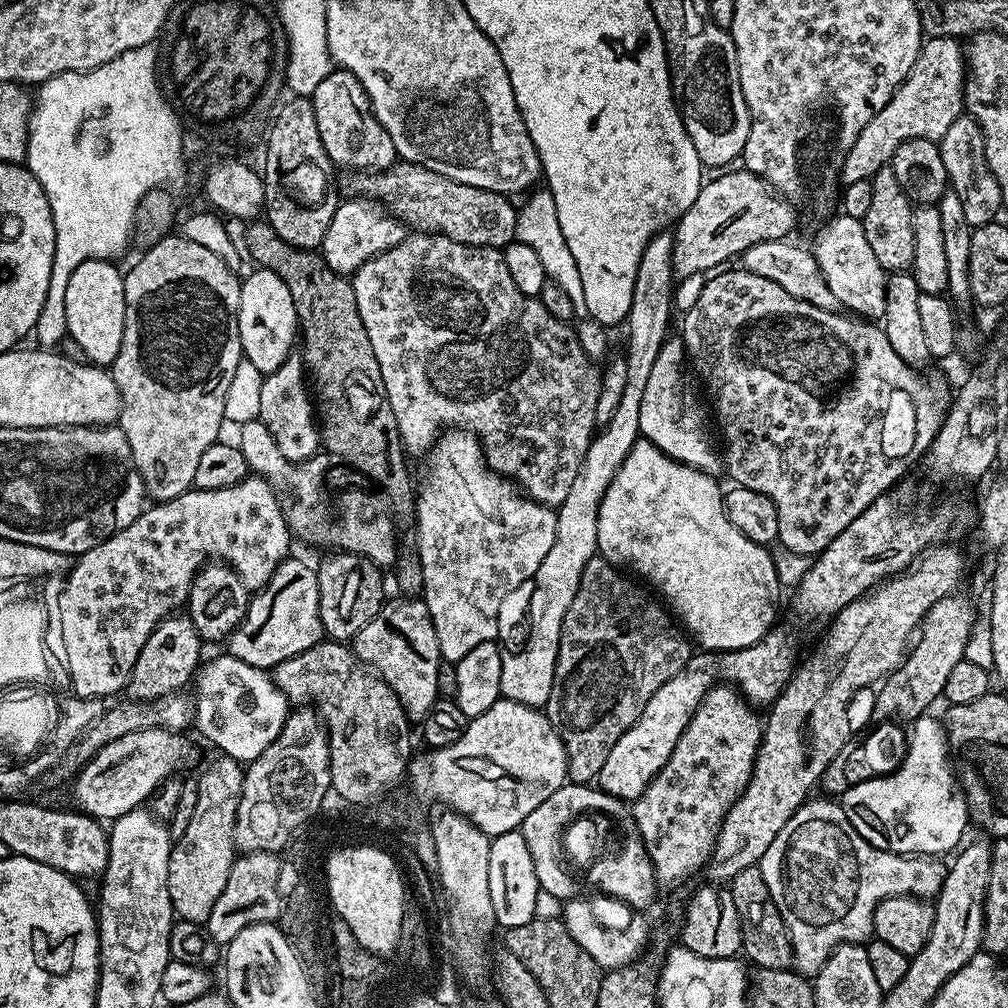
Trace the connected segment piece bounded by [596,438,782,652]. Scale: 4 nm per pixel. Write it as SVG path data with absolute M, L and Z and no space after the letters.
M643 438L637 439L636 445L632 447L630 454L626 454L622 466L614 474L614 478L610 482L610 486L606 490L606 494L600 503L600 509L598 510L598 538L596 539L596 547L599 555L607 560L608 563L623 566L625 569L633 568L633 570L628 570L635 573L641 581L651 585L657 593L660 591L661 594L659 593L659 595L666 601L671 615L678 618L679 623L691 633L694 640L694 635L696 635L697 641L695 640L695 643L697 645L700 643L701 645L699 647L701 649L710 652L733 652L734 650L742 650L743 648L754 646L763 636L768 635L770 629L775 625L772 623L776 620L776 599L780 596L782 585L778 578L778 574L774 570L771 551L769 551L765 545L752 542L750 538L746 538L746 534L742 534L742 530L738 530L738 526L734 526L734 522L730 522L730 518L724 509L724 492L722 488L716 485L716 479L717 477L715 475L703 472L697 468L692 468L688 464L683 464L667 456L658 446L651 444L649 440Z

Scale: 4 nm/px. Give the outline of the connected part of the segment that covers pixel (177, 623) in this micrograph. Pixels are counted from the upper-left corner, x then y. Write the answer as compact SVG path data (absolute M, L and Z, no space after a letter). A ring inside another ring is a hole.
M187 614L167 616L152 631L150 638L146 638L146 646L142 646L142 654L138 654L138 662L134 662L134 670L128 679L127 695L133 700L143 702L177 695L183 689L180 687L195 677L202 663L200 647L202 641L191 617Z

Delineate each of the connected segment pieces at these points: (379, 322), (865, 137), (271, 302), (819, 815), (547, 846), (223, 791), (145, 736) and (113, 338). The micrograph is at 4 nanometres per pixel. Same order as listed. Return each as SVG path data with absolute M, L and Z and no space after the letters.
M413 231L402 242L398 242L398 246L388 248L382 254L370 258L370 262L363 264L354 273L351 281L354 302L358 302L362 326L366 326L370 346L374 346L374 358L378 358L378 366L382 370L386 398L390 402L390 410L394 410L394 418L400 431L400 443L404 445L405 453L412 455L413 452L414 455L423 457L436 442L441 431L440 424L448 424L444 426L451 426L456 430L475 432L484 446L484 459L487 460L489 468L519 485L526 493L527 499L549 506L566 502L566 494L570 494L574 478L578 478L578 470L582 470L586 450L591 446L593 435L598 428L595 402L601 388L602 372L582 350L575 327L569 321L554 318L554 314L550 314L550 310L542 306L540 299L522 294L522 290L514 286L514 278L510 278L510 270L506 270L503 251L454 242L454 238L446 238L437 232Z
M928 36L920 46L920 53L910 74L896 87L896 93L866 122L862 134L854 142L847 158L842 161L844 184L871 180L878 170L889 167L894 150L910 138L926 138L939 142L950 130L954 118L965 111L964 81L966 79L966 52L955 36Z
M257 267L243 277L238 302L238 334L243 359L254 362L255 368L265 374L278 370L286 358L293 355L292 343L298 340L296 307L286 282L269 268Z
M809 799L778 830L778 838L770 842L770 850L759 862L762 878L770 890L774 906L778 906L782 922L792 939L792 958L795 971L805 978L815 977L817 970L824 965L828 955L840 944L858 944L873 935L872 919L874 910L891 896L918 896L934 898L940 892L944 881L946 864L943 859L919 854L883 852L864 840L850 826L843 807L828 800Z
M571 782L565 783L558 796L559 799L556 796L546 798L546 802L542 802L542 806L537 806L532 813L526 814L526 818L520 823L519 832L524 836L526 845L530 848L530 857L533 859L534 872L537 875L540 889L554 894L555 898L565 902L577 895L576 880L568 873L569 865L566 863L566 856L562 851L564 832L568 825L577 817L597 814L596 812L605 812L608 816L620 816L624 812L625 815L626 804L618 797L600 791L599 787Z
M220 754L217 760L212 760L204 768L204 773L198 776L198 802L194 805L194 815L190 818L190 826L182 838L174 841L170 854L170 902L172 911L181 920L189 920L191 923L201 926L207 925L210 918L210 910L214 910L214 902L222 895L222 889L226 886L226 878L230 878L232 864L236 861L238 849L234 838L234 822L238 802L242 794L242 782L244 781L244 768L241 761L231 760L230 757Z
M143 728L126 734L98 750L75 777L76 800L81 809L101 822L111 822L141 807L164 780L180 774L196 760L196 748L179 731Z
M87 260L70 274L70 283L66 285L68 336L78 342L87 363L97 366L111 366L116 361L126 326L124 272L115 267L110 260Z

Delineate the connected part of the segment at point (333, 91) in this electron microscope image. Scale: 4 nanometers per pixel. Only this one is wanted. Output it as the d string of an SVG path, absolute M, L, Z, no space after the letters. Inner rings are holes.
M343 70L332 71L326 78L322 78L322 82L318 82L310 99L314 106L314 116L318 118L322 146L337 169L348 168L369 173L397 163L394 142L390 134L386 134L382 122L378 122L370 106L370 98L354 74Z

